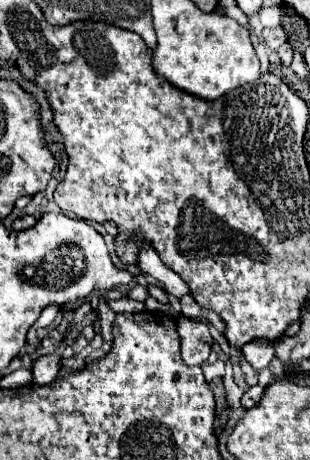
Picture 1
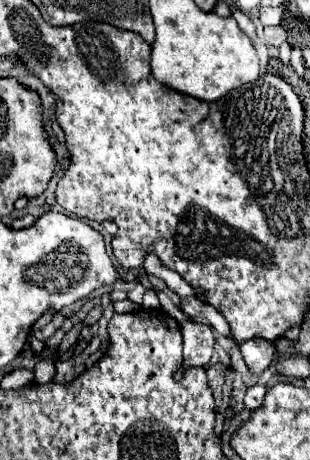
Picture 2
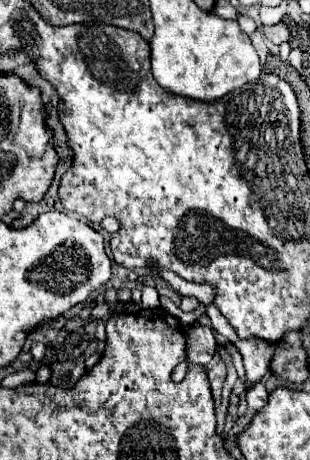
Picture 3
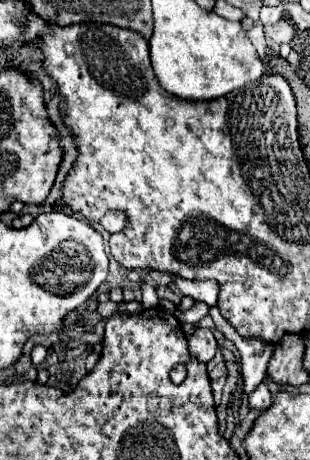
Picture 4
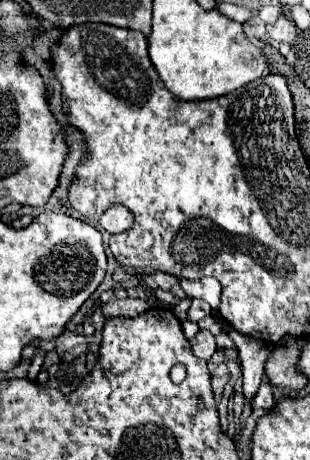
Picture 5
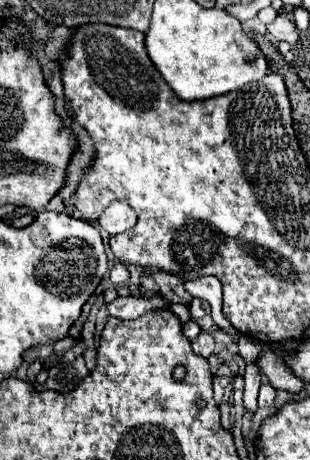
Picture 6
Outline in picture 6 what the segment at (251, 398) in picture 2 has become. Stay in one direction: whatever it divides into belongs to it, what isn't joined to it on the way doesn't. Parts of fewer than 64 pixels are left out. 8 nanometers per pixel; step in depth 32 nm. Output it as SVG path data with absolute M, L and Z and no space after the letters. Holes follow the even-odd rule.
M262 384L260 396L258 396L258 406L270 408L270 406L274 406L274 398L276 398L276 390L270 384Z

